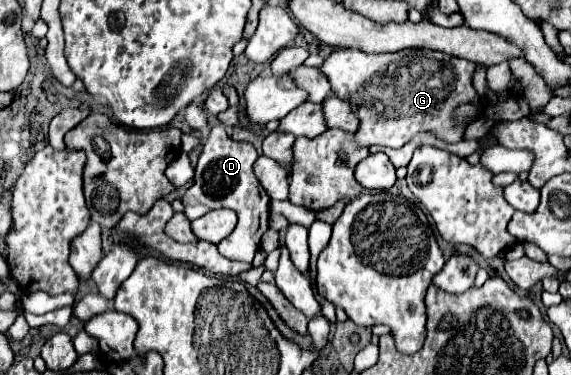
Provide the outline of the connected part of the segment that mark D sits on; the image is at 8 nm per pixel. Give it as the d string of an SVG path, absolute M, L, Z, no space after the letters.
M223 123L215 125L207 141L203 143L203 151L195 167L193 185L187 189L185 197L181 199L185 205L187 219L197 219L199 211L211 211L219 207L233 209L239 217L239 223L235 231L219 243L219 253L227 259L247 261L247 263L253 261L261 245L261 237L269 229L269 201L271 199L253 173L255 159L257 159L257 151L249 141L235 141L227 135Z

